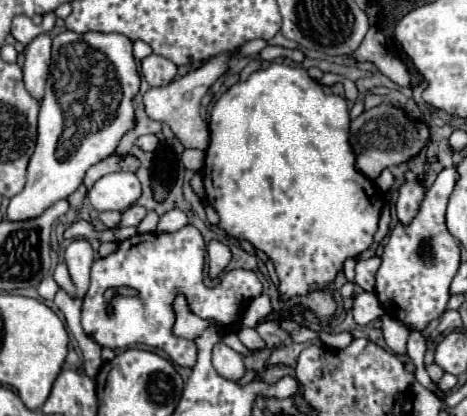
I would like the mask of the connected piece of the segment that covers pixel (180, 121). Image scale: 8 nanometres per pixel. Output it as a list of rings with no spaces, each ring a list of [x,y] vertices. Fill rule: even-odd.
[[[219,53],[215,57],[205,59],[201,67],[191,69],[185,77],[179,77],[179,79],[171,81],[165,87],[157,87],[157,89],[151,87],[143,95],[143,103],[145,103],[147,115],[151,119],[157,119],[157,121],[167,123],[173,129],[173,133],[177,135],[177,139],[183,143],[183,147],[195,147],[195,149],[205,151],[207,149],[207,143],[209,143],[209,127],[207,127],[207,123],[199,115],[199,103],[201,103],[201,97],[209,91],[209,87],[221,75],[227,73],[231,59],[233,59],[233,53]]]

